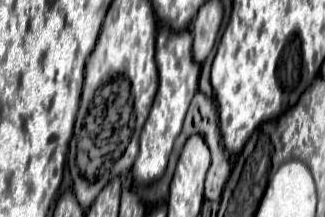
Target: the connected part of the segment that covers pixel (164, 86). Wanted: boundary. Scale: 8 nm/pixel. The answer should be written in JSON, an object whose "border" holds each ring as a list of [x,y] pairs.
{"border":[[[169,27],[159,29],[157,45],[155,45],[159,89],[157,89],[153,107],[149,111],[149,117],[143,125],[143,131],[139,137],[139,155],[131,169],[137,185],[147,185],[163,175],[169,153],[173,149],[173,141],[181,133],[181,125],[183,125],[187,107],[193,99],[193,93],[197,91],[197,81],[199,81],[199,65],[195,65],[195,61],[193,61],[191,45],[193,45],[193,35],[189,29],[183,29],[183,31],[173,31]]]}

